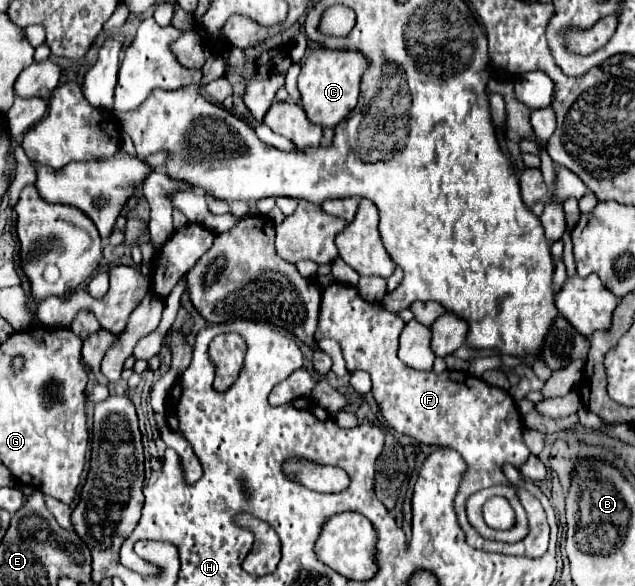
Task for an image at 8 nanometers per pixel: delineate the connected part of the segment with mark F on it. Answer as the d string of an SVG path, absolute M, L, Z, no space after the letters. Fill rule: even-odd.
M332 283L322 293L320 321L318 321L316 335L332 337L340 343L346 369L350 373L354 371L370 373L374 399L378 401L380 411L392 429L416 439L418 443L456 449L464 457L464 461L470 465L470 475L466 475L466 481L462 481L462 489L454 503L456 503L460 525L466 533L466 541L472 547L482 551L496 551L502 555L542 557L548 549L550 529L548 529L546 513L540 501L530 493L520 493L520 501L530 517L528 519L530 533L520 543L510 545L510 543L484 539L478 535L478 531L468 523L464 515L466 501L470 495L474 495L480 489L496 485L496 479L506 479L500 469L504 463L512 463L514 467L520 467L530 455L530 449L526 447L522 437L524 425L522 425L522 417L516 409L514 399L506 391L492 387L470 373L448 371L448 373L436 375L428 371L410 369L406 363L398 359L398 337L404 325L406 323L396 313L382 309L380 303L364 301L358 295L356 287L344 285L344 283Z

